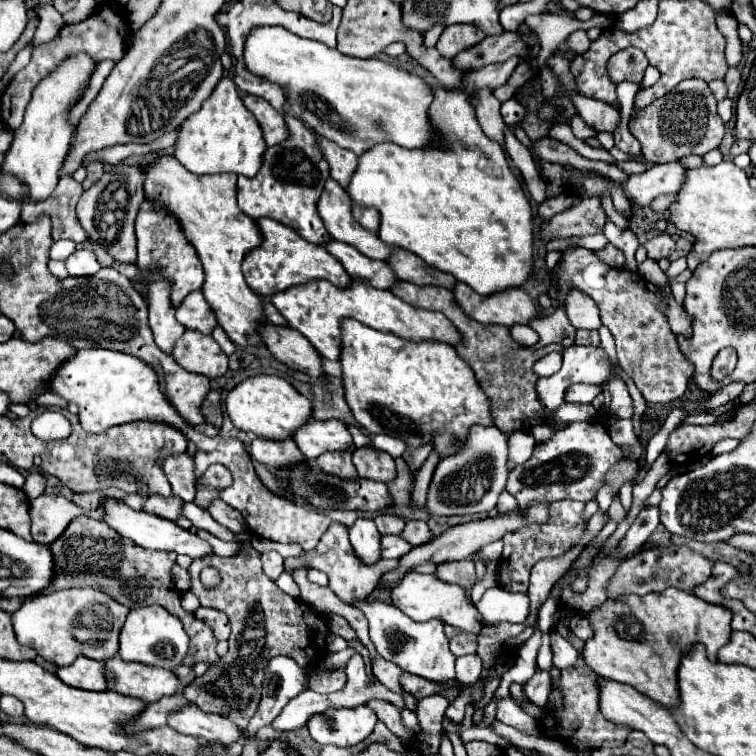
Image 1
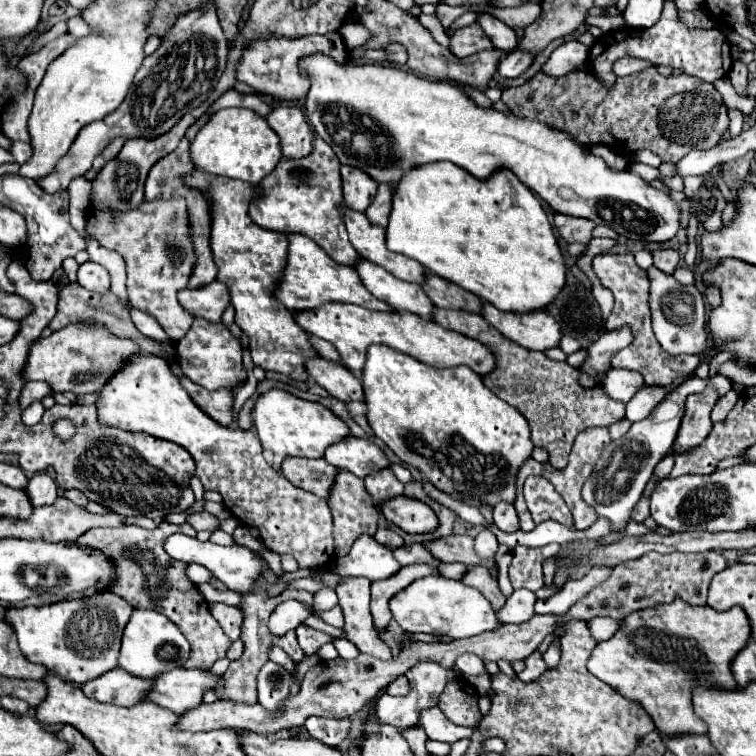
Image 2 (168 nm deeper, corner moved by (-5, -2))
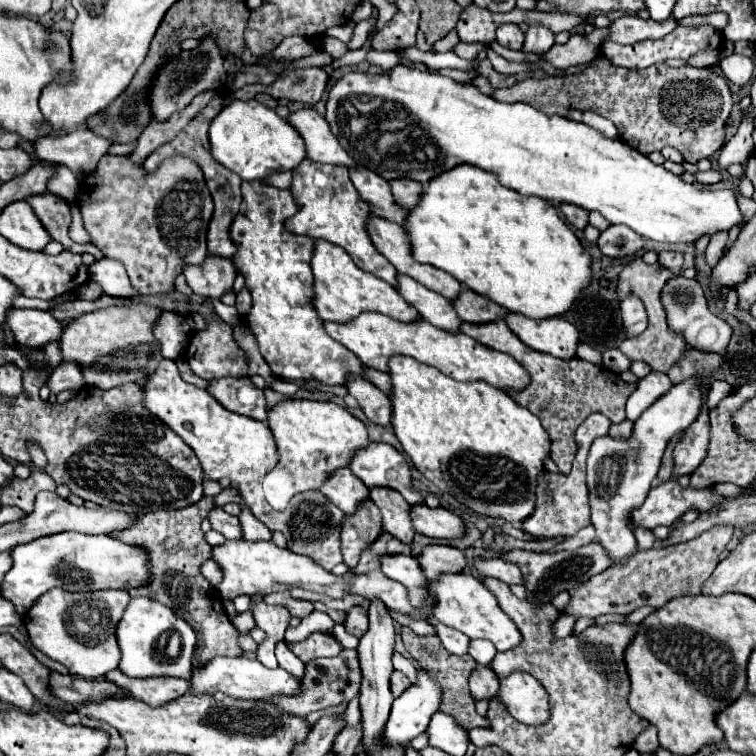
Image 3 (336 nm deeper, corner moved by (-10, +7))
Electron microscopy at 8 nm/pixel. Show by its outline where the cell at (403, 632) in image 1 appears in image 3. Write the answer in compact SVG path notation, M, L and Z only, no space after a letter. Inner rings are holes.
M424 668L418 670L418 682L406 688L394 704L390 712L390 720L384 730L384 738L388 744L406 744L418 734L426 732L432 714L440 708L442 702L442 686L432 674Z

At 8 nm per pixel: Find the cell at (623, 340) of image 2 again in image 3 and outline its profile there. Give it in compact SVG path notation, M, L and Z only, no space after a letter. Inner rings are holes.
M628 296L620 302L620 312L622 312L622 326L628 338L638 336L646 330L648 318L642 302L636 296Z

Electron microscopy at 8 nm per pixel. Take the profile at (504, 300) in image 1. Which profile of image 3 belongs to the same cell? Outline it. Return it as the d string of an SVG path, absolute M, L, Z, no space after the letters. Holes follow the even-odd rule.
M506 314L508 328L530 348L538 352L548 352L558 358L576 356L578 330L566 322L562 316L552 316L546 320L534 320L522 314Z

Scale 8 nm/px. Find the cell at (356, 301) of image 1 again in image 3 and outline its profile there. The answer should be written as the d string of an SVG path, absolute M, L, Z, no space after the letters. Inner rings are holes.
M362 312L350 324L330 324L324 322L324 330L338 340L342 346L352 350L366 366L388 372L388 358L394 354L406 354L416 358L418 362L424 362L428 366L438 368L446 376L460 380L460 382L474 382L484 380L492 384L494 388L506 390L514 388L520 390L530 382L530 376L526 370L512 358L502 352L494 352L494 348L486 348L484 344L478 344L478 340L462 334L462 332L446 332L430 326L422 318L410 324L402 324L390 316L382 316L380 312Z

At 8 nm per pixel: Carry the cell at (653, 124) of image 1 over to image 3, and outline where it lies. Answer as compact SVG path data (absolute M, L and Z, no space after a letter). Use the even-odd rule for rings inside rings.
M598 56L598 60L580 74L564 76L564 78L544 76L540 80L526 78L510 88L494 90L492 98L500 102L522 100L548 116L552 114L566 116L570 110L590 110L604 118L610 118L616 124L620 138L626 140L626 144L630 144L632 148L638 148L638 152L650 154L654 150L662 150L664 146L672 146L684 154L686 162L698 162L700 158L710 158L714 152L722 148L726 136L726 120L730 118L730 110L732 110L732 94L728 88L728 80L708 68L692 68L692 66L668 68L664 64L654 64L644 70L628 70L628 68L614 68L614 64L610 64L604 56Z

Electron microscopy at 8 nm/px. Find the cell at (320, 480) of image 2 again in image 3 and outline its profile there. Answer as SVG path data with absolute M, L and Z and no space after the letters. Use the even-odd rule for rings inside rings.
M340 468L326 476L320 492L346 514L356 512L356 506L368 496L368 488L350 472L350 468Z

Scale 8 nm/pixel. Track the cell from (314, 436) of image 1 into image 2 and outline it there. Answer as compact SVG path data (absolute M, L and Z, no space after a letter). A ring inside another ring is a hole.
M347 437L345 441L331 445L323 459L337 469L349 471L361 479L367 477L371 471L389 467L387 455L373 441L357 437Z

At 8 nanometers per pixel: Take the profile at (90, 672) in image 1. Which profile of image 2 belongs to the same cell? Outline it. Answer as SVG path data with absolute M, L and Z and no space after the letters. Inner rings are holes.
M115 667L103 677L87 681L85 685L81 685L81 689L91 699L113 703L119 707L133 707L149 695L149 691L153 689L153 681L133 677L131 673L125 673L125 669Z

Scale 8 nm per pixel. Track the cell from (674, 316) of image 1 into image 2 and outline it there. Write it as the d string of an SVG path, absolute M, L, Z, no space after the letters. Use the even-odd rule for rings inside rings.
M657 267L647 269L651 281L651 315L653 315L653 331L661 347L669 355L701 355L707 347L707 311L705 297L695 285L681 285L673 275L661 273Z

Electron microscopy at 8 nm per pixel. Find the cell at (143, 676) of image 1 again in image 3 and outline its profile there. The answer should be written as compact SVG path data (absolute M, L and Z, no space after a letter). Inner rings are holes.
M216 656L214 660L210 660L204 666L194 666L192 668L192 676L190 676L190 692L192 694L216 694L216 692L224 692L230 698L248 698L248 700L258 700L258 698L270 698L274 694L296 694L300 688L300 682L288 674L282 668L270 670L266 666L262 666L258 660L250 660L250 658L222 658Z

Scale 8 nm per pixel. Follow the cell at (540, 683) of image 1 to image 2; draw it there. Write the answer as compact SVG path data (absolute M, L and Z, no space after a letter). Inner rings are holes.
M537 649L535 653L531 653L527 659L525 659L525 669L517 675L521 681L529 683L529 681L535 681L539 675L543 675L547 671L547 663L543 661L543 655L541 651Z

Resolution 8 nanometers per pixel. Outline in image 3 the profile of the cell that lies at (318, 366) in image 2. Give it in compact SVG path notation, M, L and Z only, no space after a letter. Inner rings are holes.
M348 376L346 388L348 388L348 394L352 394L358 400L358 404L364 410L364 414L368 416L368 420L372 420L374 424L380 424L380 426L390 424L390 414L392 414L390 398L382 390L378 390L364 376Z

